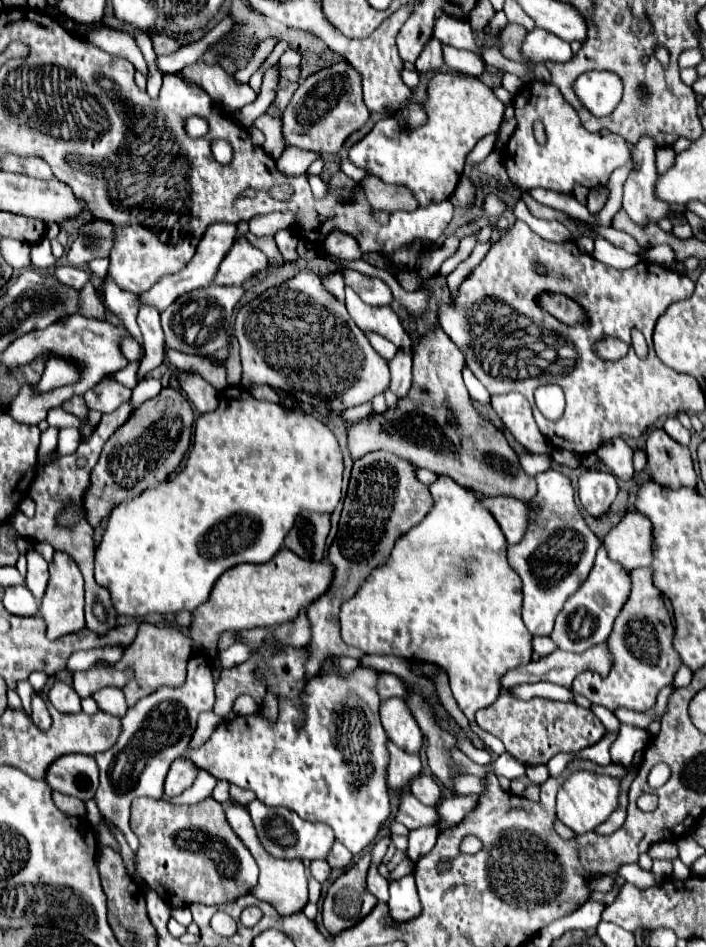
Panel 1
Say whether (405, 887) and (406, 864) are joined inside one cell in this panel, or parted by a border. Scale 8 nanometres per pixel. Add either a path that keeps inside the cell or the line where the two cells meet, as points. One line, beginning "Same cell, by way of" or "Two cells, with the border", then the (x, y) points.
Two cells, with the border (388, 883), (391, 883), (391, 881), (395, 881), (395, 879), (401, 879), (402, 876), (409, 875), (409, 873), (413, 874)

